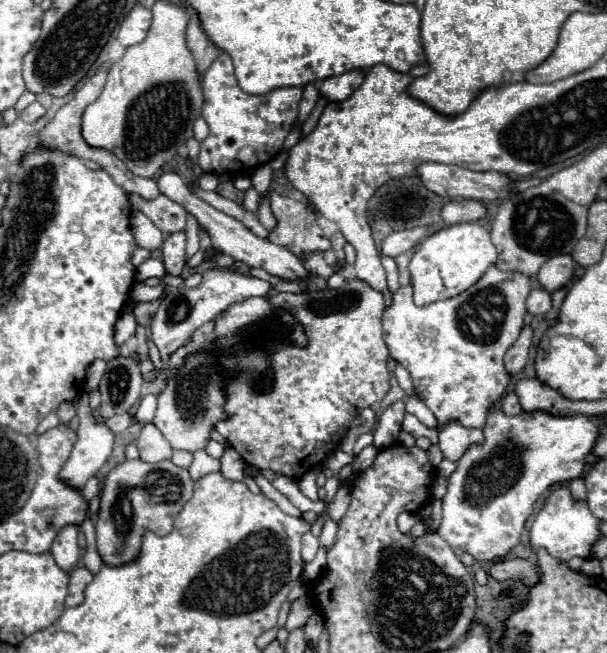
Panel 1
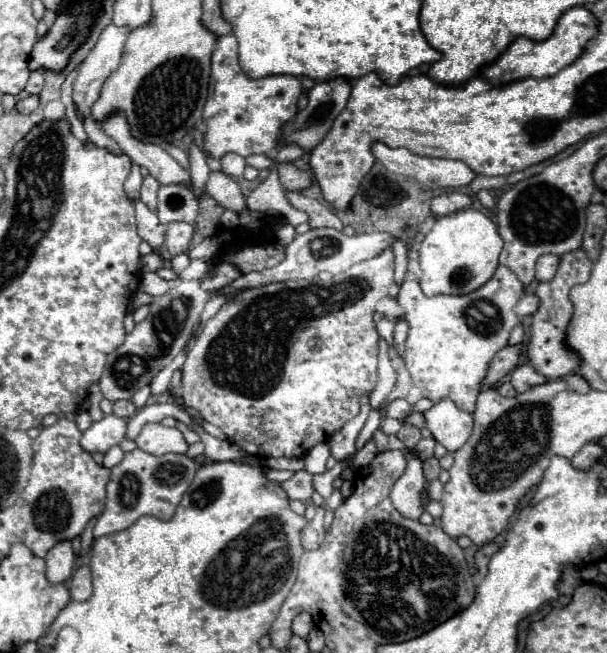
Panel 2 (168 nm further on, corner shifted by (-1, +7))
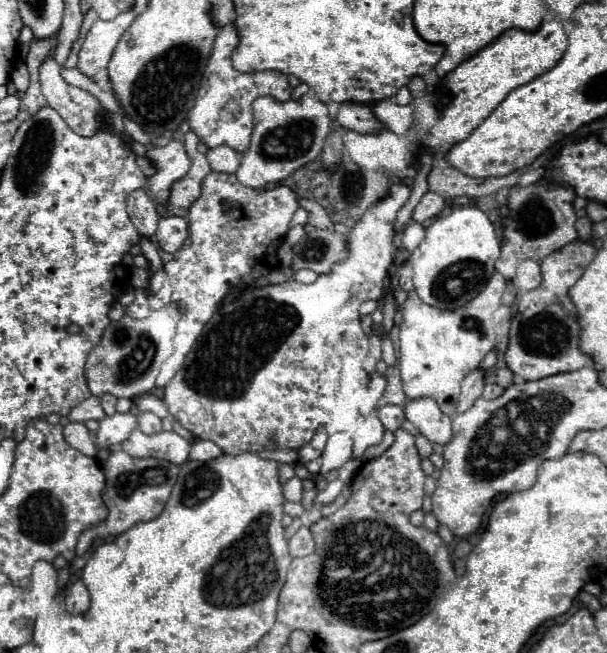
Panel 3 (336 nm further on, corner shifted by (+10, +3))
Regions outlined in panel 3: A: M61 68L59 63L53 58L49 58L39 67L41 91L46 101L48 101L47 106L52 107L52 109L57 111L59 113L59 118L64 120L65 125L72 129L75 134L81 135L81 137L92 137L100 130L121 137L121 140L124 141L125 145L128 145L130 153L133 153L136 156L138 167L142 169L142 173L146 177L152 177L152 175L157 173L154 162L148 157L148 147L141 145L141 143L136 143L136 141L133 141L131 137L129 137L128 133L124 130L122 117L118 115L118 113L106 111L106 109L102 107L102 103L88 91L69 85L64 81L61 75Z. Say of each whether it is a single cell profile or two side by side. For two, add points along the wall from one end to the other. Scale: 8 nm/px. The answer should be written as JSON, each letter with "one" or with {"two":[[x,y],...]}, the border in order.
{"A":"one"}

